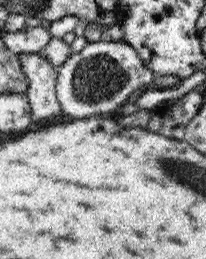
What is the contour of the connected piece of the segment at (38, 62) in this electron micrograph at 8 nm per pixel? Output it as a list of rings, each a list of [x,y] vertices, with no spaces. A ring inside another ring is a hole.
[[[19,54],[27,78],[25,94],[30,101],[33,124],[46,124],[62,114],[55,91],[57,68],[39,54]]]

